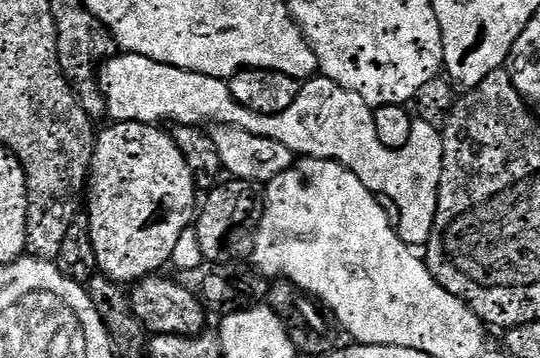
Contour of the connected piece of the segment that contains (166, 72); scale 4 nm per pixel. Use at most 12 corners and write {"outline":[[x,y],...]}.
{"outline":[[133,52],[100,65],[113,121],[229,124],[371,192],[373,108],[323,74],[282,114],[246,110],[228,80]]}

